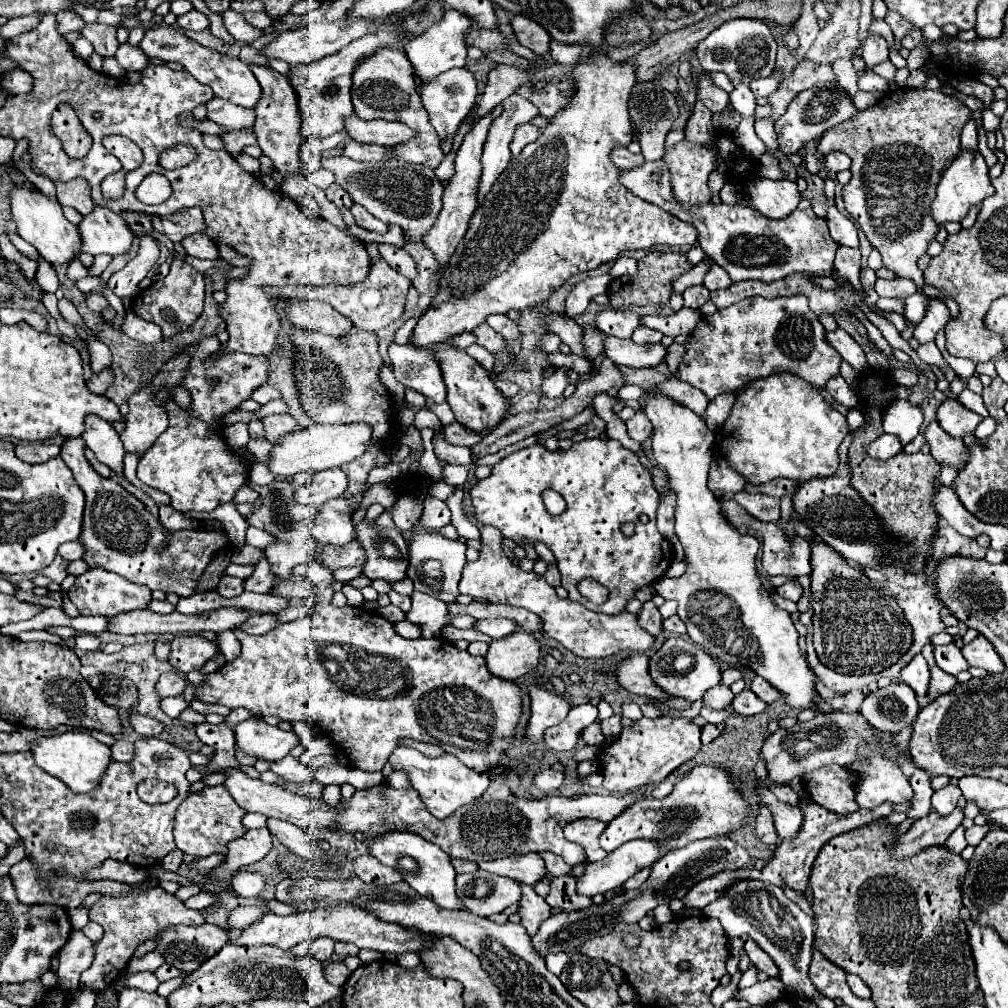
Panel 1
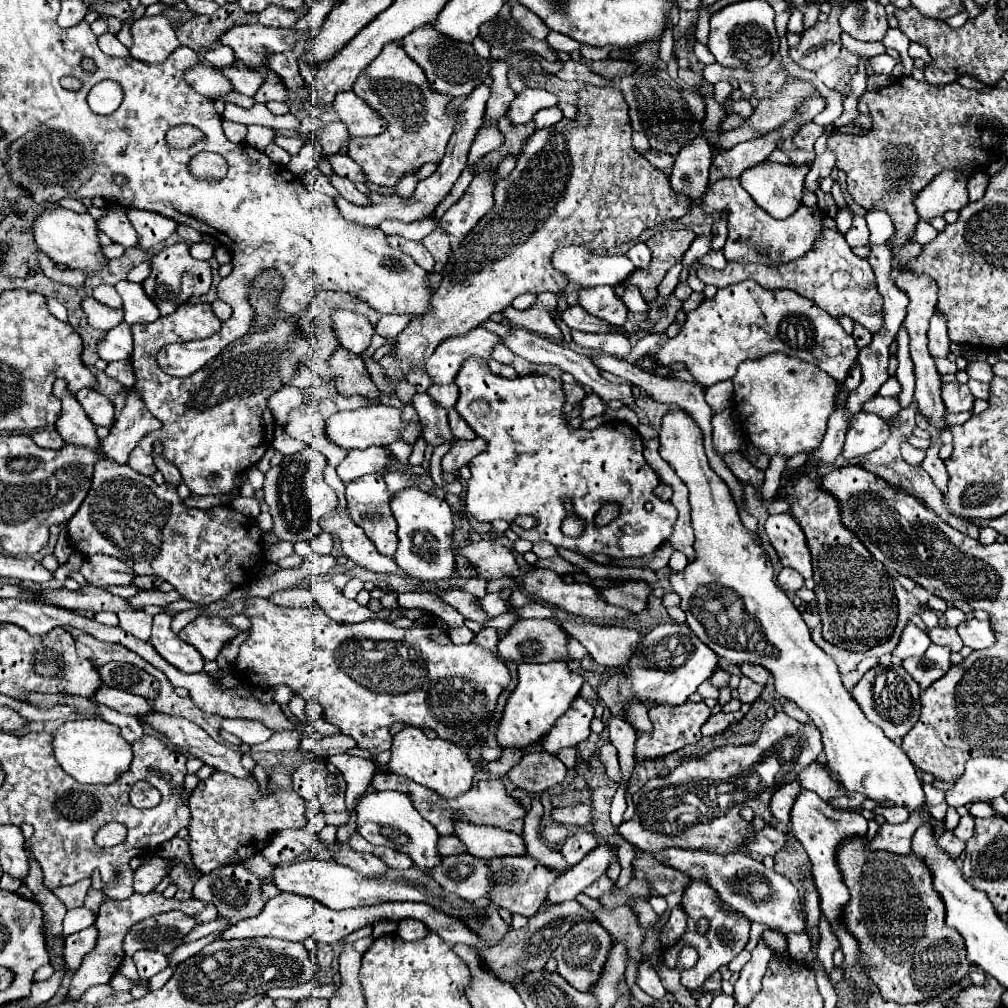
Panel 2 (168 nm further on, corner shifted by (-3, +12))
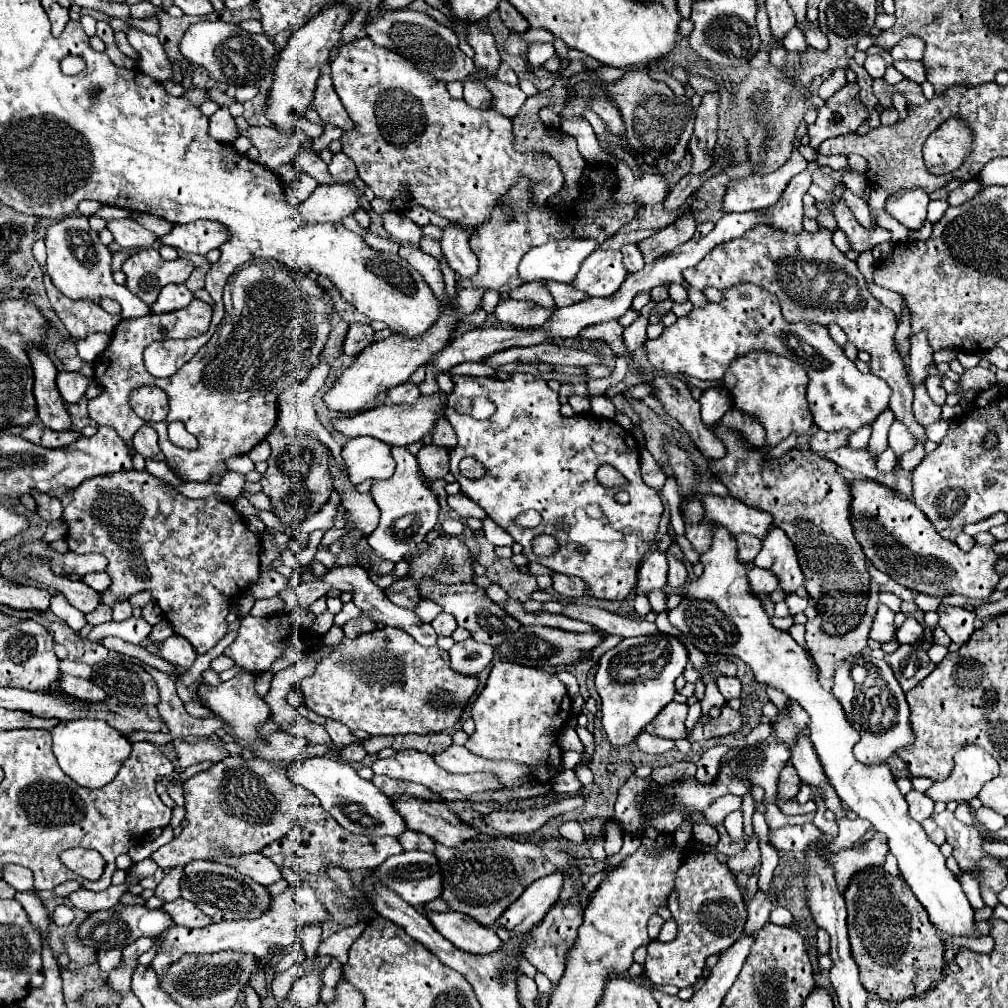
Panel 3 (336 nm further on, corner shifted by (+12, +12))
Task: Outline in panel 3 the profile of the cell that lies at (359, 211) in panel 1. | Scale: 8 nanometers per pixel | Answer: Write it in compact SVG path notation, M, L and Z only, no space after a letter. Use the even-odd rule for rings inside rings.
M310 140L308 144L302 144L302 146L298 148L298 154L296 154L294 160L296 160L296 164L298 164L306 174L310 174L318 184L332 184L328 166L326 166L324 160L320 158L320 154L312 150L312 140Z

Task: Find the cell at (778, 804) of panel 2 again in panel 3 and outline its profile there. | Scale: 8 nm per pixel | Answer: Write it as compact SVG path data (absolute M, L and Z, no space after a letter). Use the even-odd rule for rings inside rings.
M786 764L780 772L780 782L778 782L778 794L782 798L794 798L800 790L800 776L796 774L796 768L792 764Z

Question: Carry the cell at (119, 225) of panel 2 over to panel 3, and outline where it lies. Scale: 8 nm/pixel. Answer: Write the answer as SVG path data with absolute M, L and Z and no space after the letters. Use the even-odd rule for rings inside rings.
M110 220L108 230L114 234L114 240L122 248L152 248L158 236L146 228L142 228L136 220Z

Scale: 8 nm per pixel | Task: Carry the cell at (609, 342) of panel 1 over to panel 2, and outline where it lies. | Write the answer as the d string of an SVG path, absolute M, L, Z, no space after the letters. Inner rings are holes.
M581 306L567 308L561 314L561 320L571 328L571 330L581 330L581 332L593 332L593 334L623 334L627 336L627 330L623 326L611 326L605 320L599 320L585 312Z

